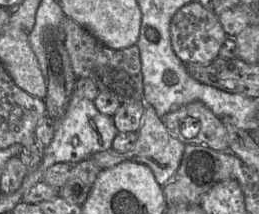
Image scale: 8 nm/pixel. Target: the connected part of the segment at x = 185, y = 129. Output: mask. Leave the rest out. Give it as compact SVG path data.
M201 101L184 105L161 119L168 131L185 145L205 145L216 151L229 151L222 119Z

